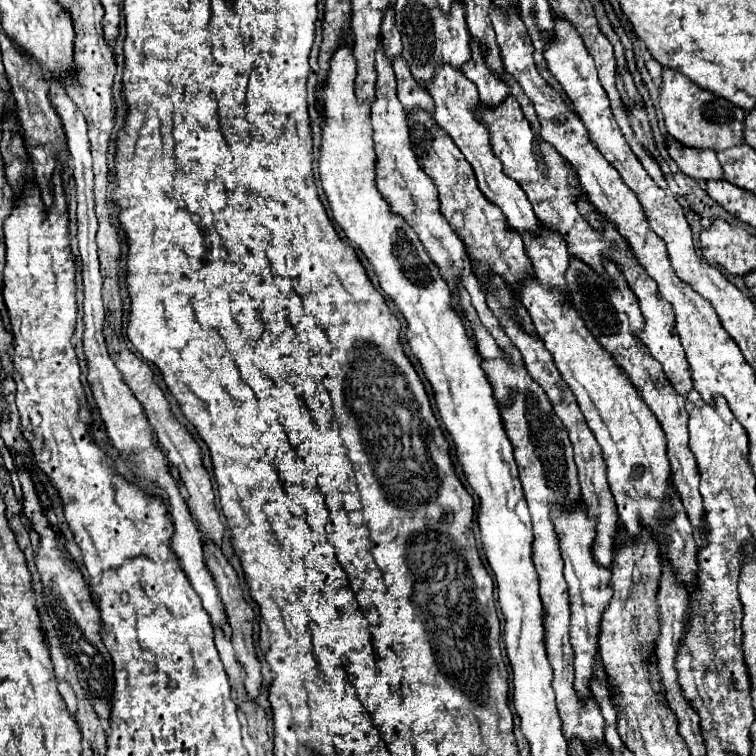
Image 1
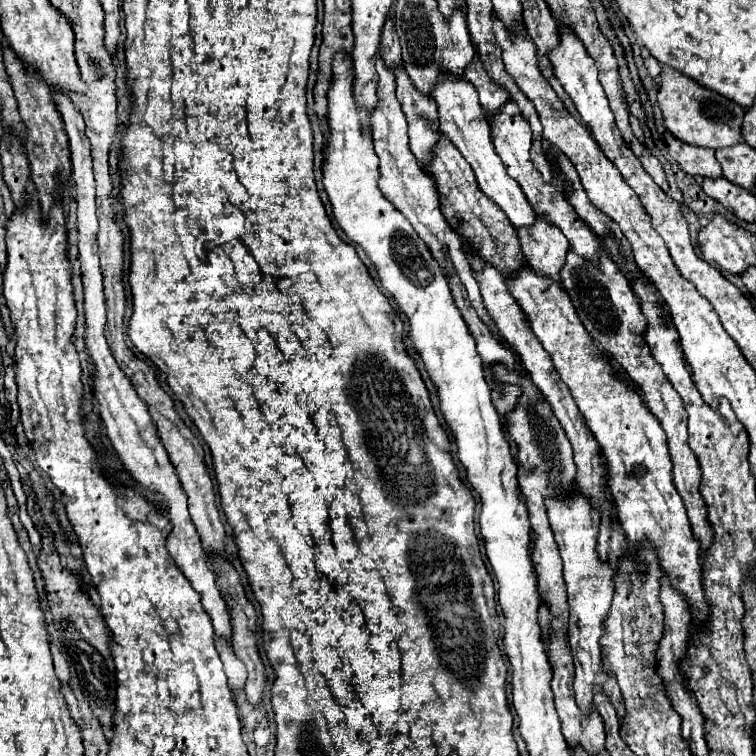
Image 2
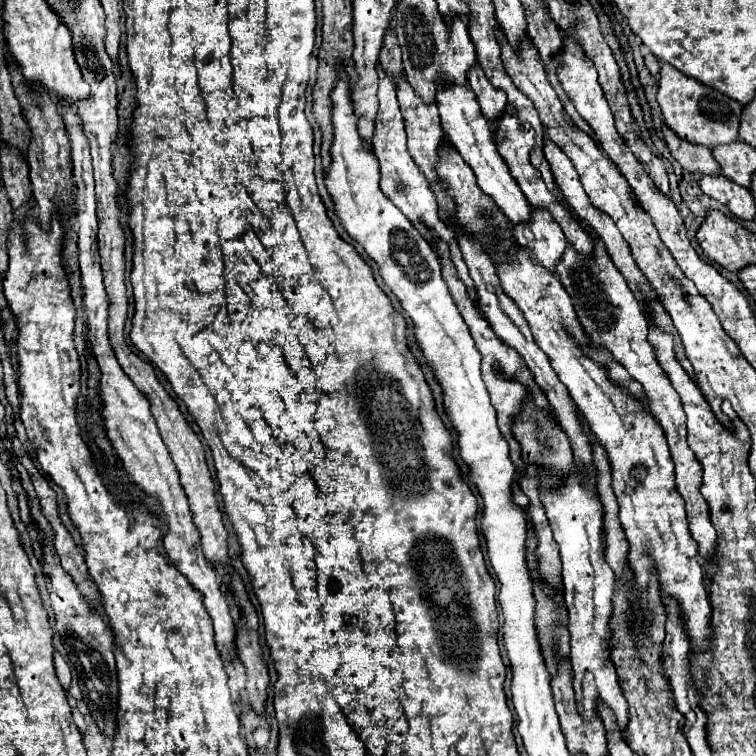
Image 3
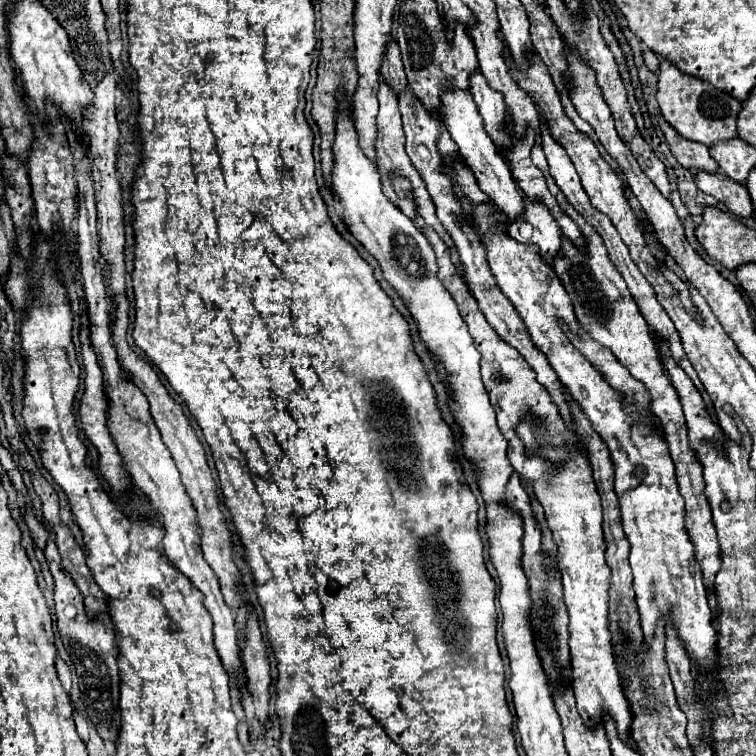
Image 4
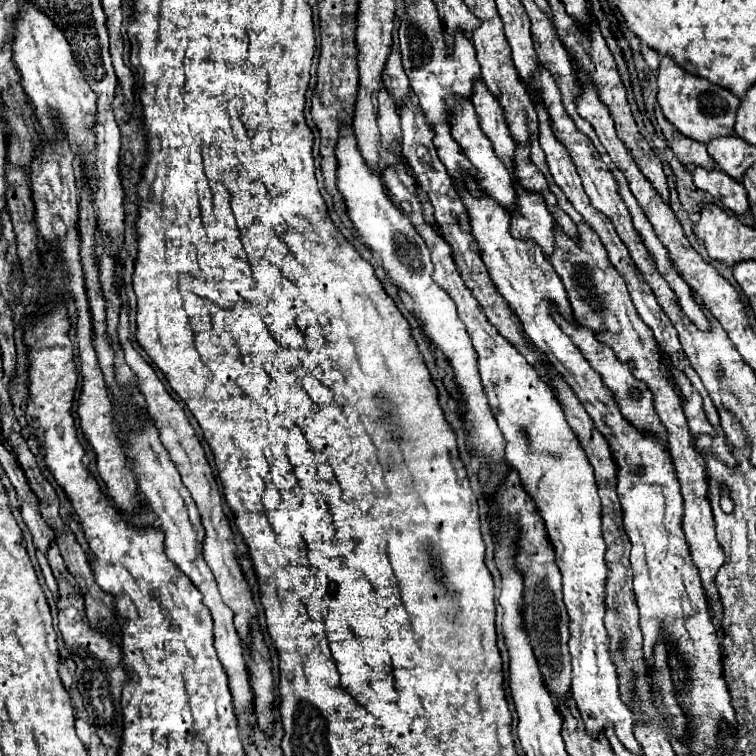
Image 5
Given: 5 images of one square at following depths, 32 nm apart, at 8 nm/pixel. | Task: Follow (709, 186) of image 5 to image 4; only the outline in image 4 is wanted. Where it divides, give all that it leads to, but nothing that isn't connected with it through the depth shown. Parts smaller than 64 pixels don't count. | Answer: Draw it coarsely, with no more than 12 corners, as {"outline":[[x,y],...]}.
{"outline":[[698,172],[696,184],[732,214],[750,218],[746,186],[728,176]]}

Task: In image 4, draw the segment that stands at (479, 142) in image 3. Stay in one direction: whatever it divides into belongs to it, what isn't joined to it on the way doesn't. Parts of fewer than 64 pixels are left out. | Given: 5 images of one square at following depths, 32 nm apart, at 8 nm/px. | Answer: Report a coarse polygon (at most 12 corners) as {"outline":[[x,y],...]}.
{"outline":[[470,90],[444,92],[444,124],[480,190],[510,222],[524,194]]}

